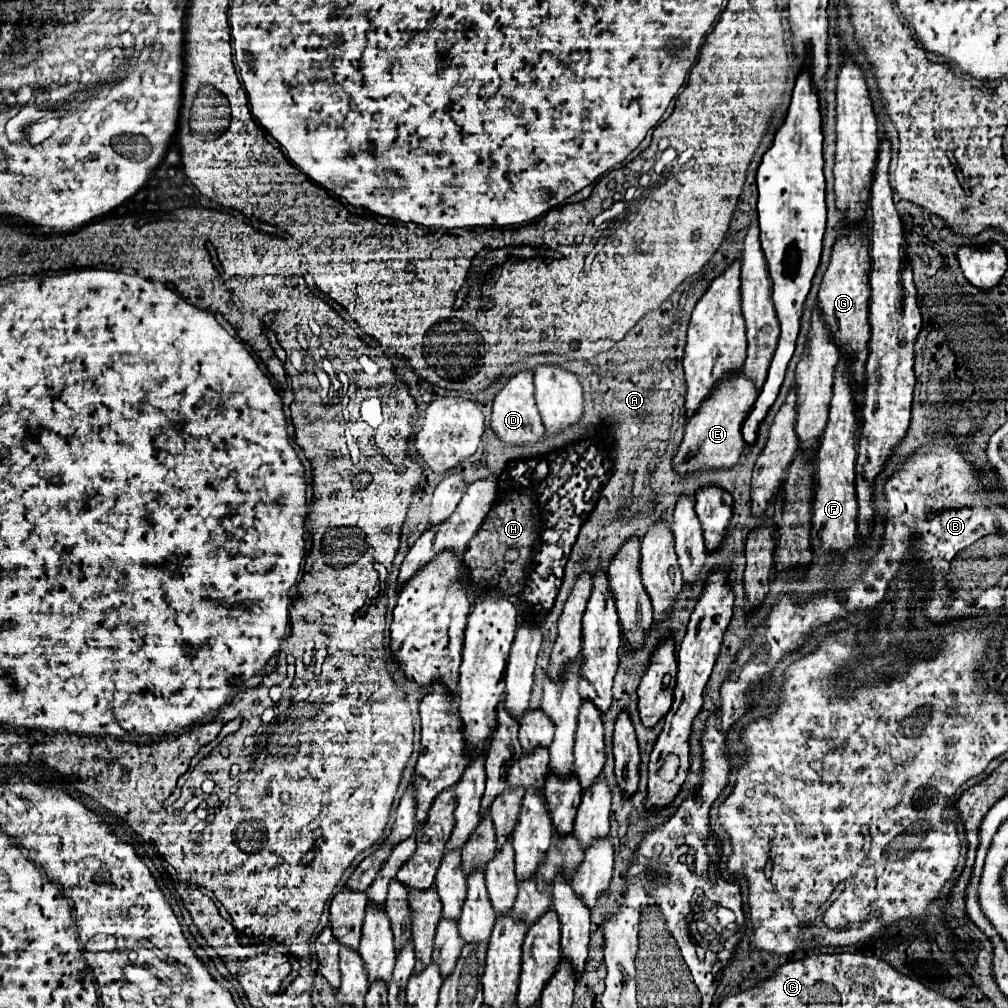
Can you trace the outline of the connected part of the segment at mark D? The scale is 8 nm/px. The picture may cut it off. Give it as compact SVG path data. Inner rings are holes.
M523 371L515 377L511 377L505 387L499 391L493 403L493 415L491 415L491 429L493 433L507 445L529 445L537 443L545 437L545 427L541 423L535 397L533 397L533 373Z

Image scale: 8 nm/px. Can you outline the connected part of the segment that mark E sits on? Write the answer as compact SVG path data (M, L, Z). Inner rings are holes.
M737 373L729 375L729 379L725 379L725 383L721 383L721 387L717 387L717 391L713 393L715 395L709 395L709 399L705 399L701 411L697 411L693 419L689 419L685 437L675 451L673 467L681 477L703 469L731 469L739 463L739 457L743 453L745 441L741 435L741 425L757 399L757 389L753 387L753 383L749 383L749 379L743 379L743 373Z

